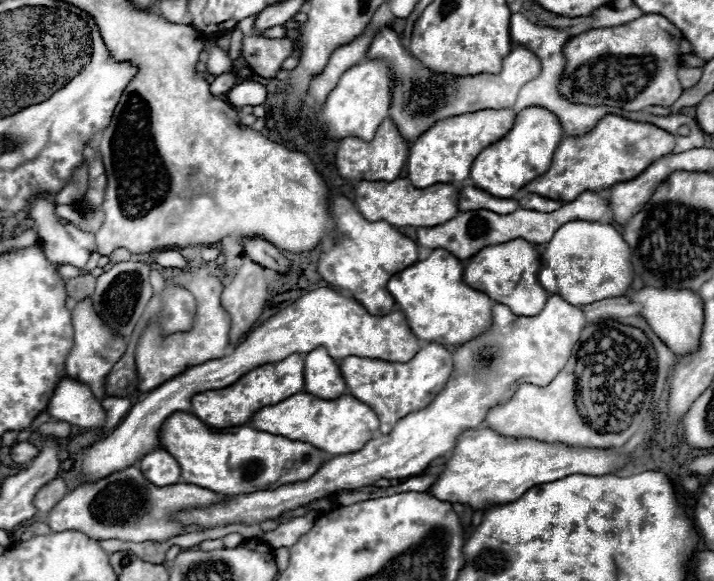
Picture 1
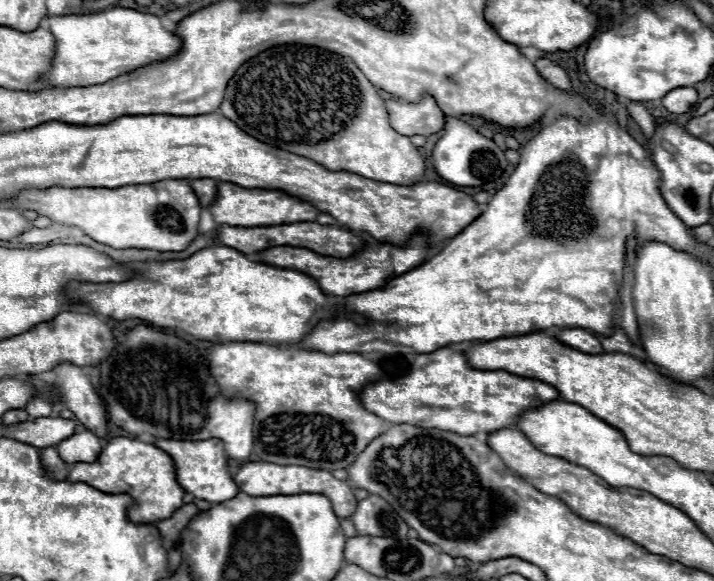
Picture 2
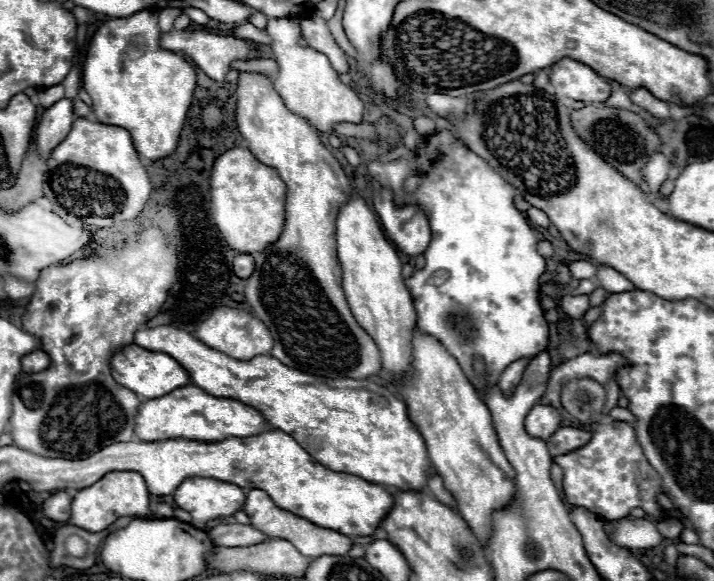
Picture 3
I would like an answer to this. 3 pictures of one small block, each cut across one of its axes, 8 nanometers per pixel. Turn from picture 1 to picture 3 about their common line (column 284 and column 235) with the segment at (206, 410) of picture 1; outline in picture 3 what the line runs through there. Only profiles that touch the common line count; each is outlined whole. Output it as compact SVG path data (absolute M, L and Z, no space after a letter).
M172 326L138 330L136 344L152 352L164 352L174 360L178 360L188 370L192 384L206 390L208 394L220 396L220 398L234 398L248 406L254 406L264 414L264 418L272 428L280 428L282 432L290 434L310 456L314 456L322 466L330 470L354 474L364 480L394 486L406 492L422 490L430 474L436 472L432 462L428 460L422 436L418 436L416 426L408 418L404 400L400 400L386 386L378 386L368 380L352 380L352 378L318 378L318 376L288 368L272 356L254 356L250 360L236 360L232 356L226 356L224 352L218 352L206 346L192 334Z

